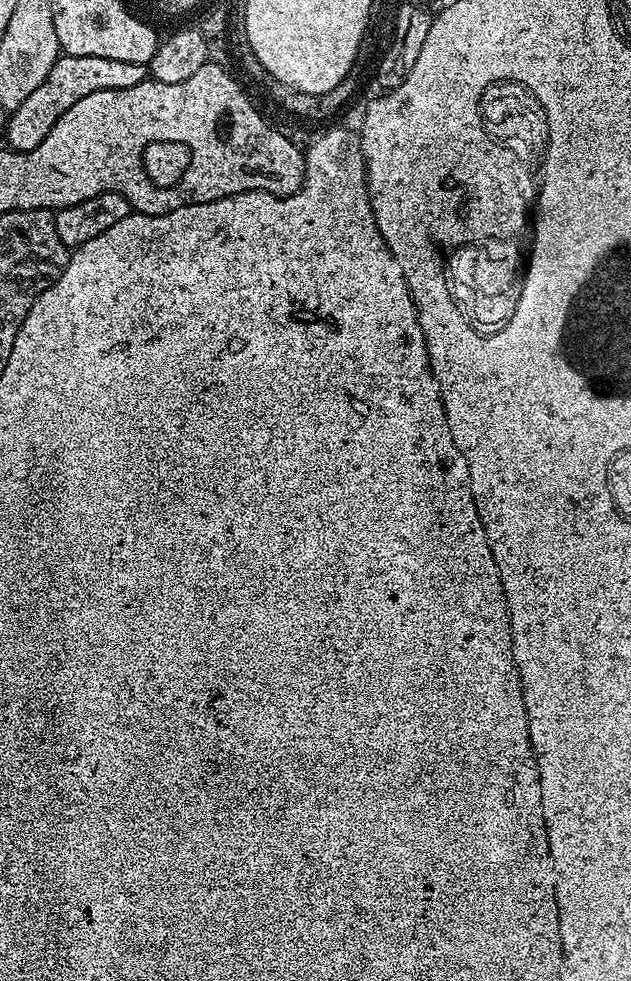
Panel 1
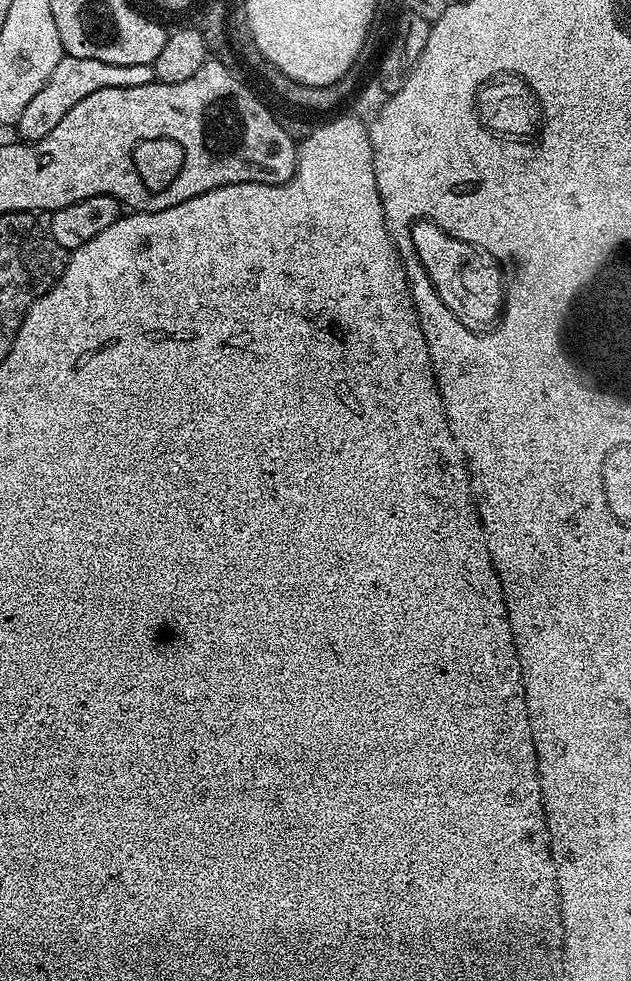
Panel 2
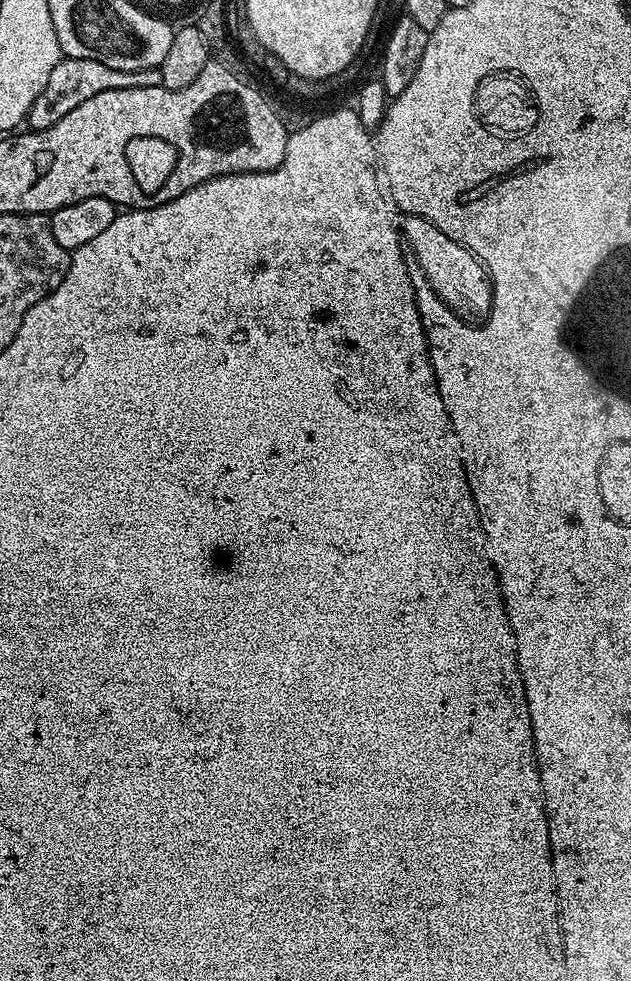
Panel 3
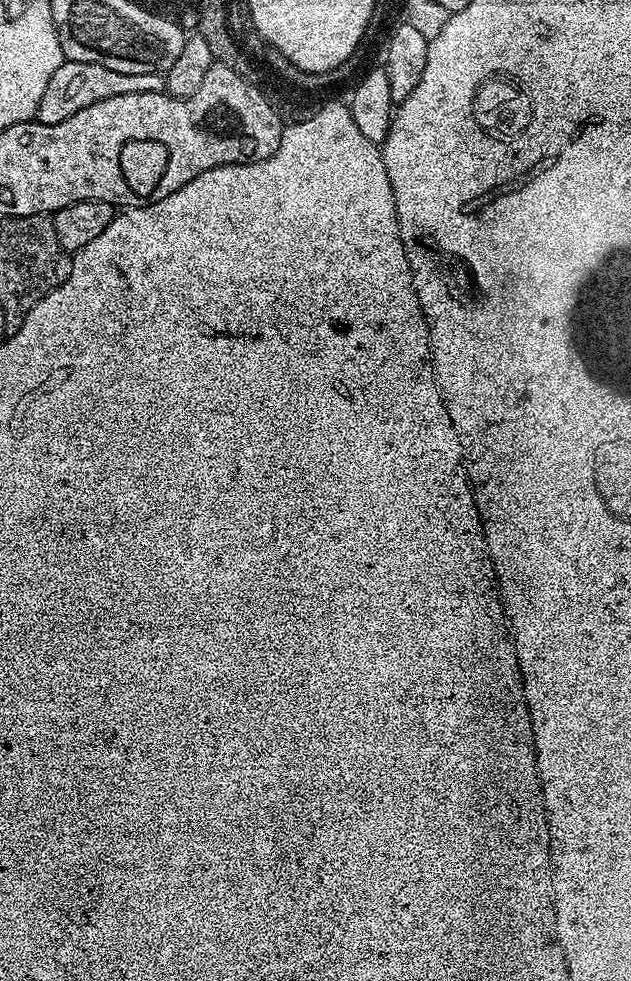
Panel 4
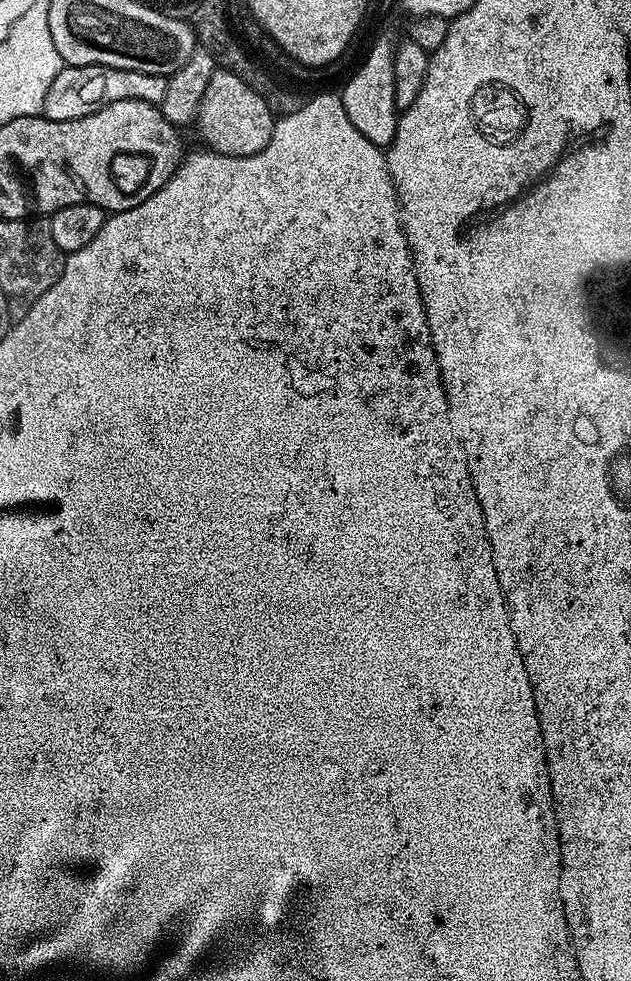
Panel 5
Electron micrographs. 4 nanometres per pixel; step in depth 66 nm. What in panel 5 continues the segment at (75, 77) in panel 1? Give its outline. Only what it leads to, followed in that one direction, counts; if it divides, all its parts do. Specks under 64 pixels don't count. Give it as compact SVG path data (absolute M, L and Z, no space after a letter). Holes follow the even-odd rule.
M101 64L64 66L61 67L58 78L50 82L50 90L46 90L46 102L42 114L47 120L66 122L74 118L86 118L86 114L94 114L102 110L102 106L110 106L110 102L141 100L160 106L166 98L167 85L167 76L142 74L138 70L118 70L114 66Z

